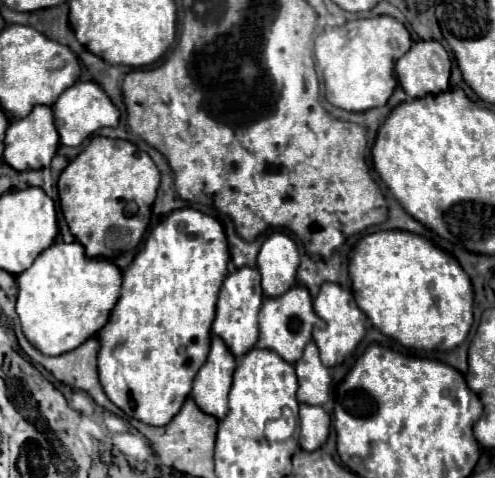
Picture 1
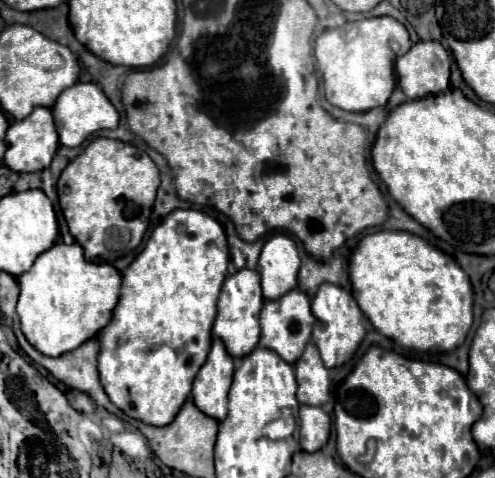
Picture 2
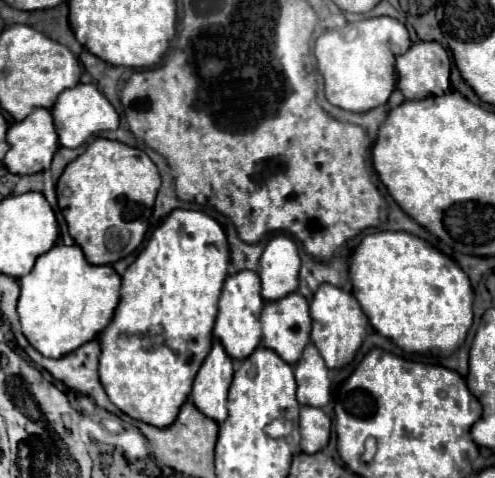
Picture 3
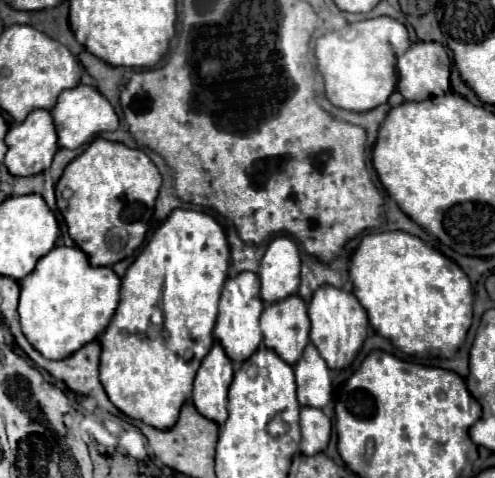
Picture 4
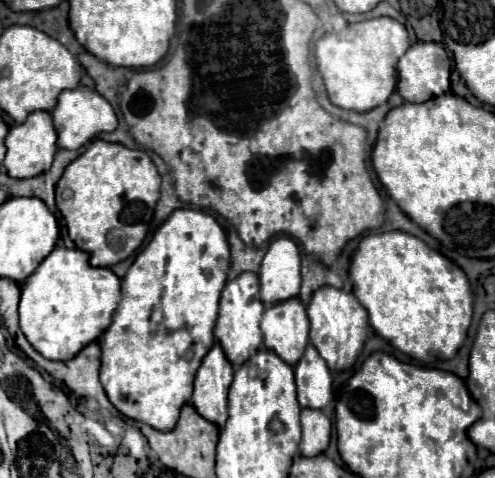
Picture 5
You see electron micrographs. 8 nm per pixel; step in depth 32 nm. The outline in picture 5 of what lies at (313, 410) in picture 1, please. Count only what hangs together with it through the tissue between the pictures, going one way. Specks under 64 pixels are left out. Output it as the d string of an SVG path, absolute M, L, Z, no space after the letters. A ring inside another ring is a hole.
M304 408L300 416L300 424L302 424L300 452L304 456L322 454L330 442L330 430L332 430L330 420L322 414L322 410Z

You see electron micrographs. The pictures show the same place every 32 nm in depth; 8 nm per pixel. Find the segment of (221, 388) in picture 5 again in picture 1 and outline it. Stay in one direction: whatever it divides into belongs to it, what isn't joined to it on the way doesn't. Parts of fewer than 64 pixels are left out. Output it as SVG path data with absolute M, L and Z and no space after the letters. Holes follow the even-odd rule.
M218 336L212 338L212 348L206 364L194 378L192 396L198 408L210 416L224 418L228 412L228 392L232 386L232 374L236 358Z

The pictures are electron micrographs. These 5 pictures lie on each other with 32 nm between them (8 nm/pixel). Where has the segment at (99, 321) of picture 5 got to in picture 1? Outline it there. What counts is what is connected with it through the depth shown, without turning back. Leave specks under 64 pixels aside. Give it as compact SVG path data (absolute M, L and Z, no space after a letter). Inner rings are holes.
M54 242L34 260L34 264L28 270L16 276L16 284L18 284L16 314L20 318L26 340L46 356L60 356L64 352L78 348L108 322L110 310L114 308L120 296L122 272L111 260L102 257L88 258L80 242L72 242L72 244Z

